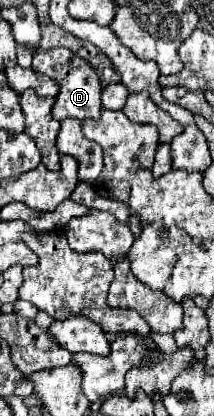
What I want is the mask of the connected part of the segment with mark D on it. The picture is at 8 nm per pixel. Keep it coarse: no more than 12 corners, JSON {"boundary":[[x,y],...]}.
{"boundary":[[67,48],[35,52],[31,68],[59,84],[53,118],[97,118],[101,82]]}

